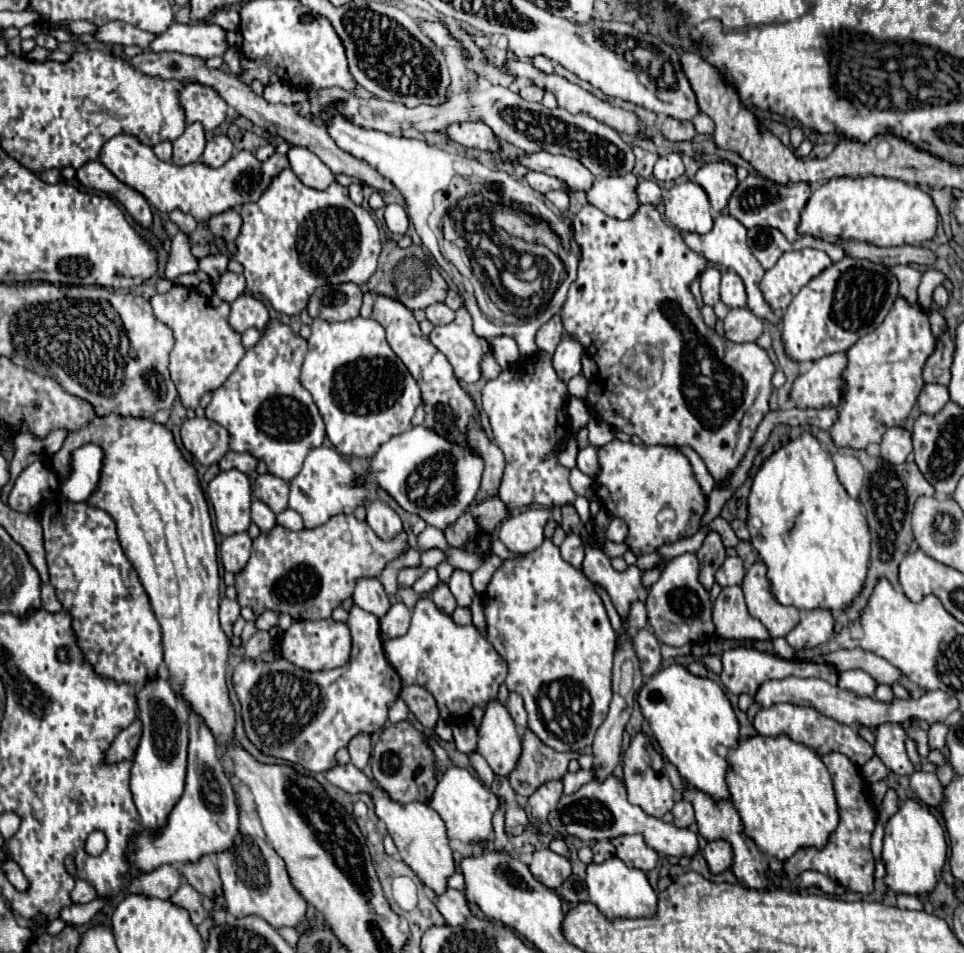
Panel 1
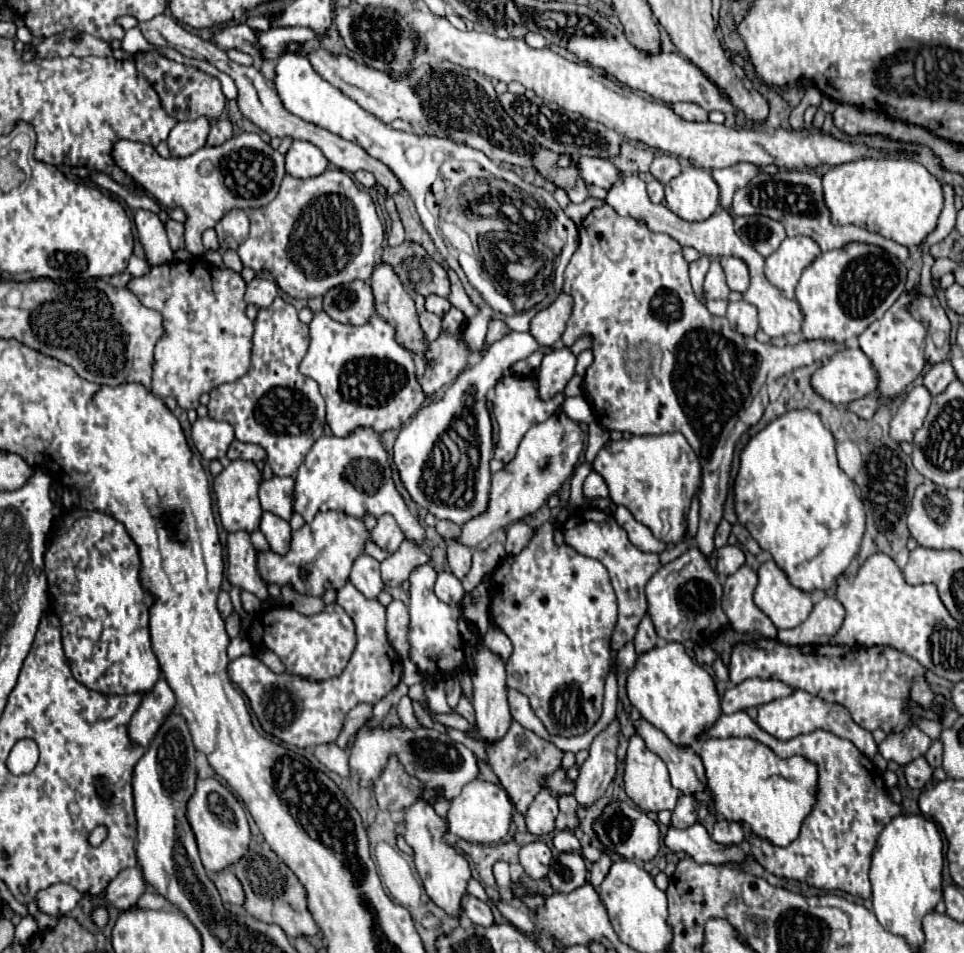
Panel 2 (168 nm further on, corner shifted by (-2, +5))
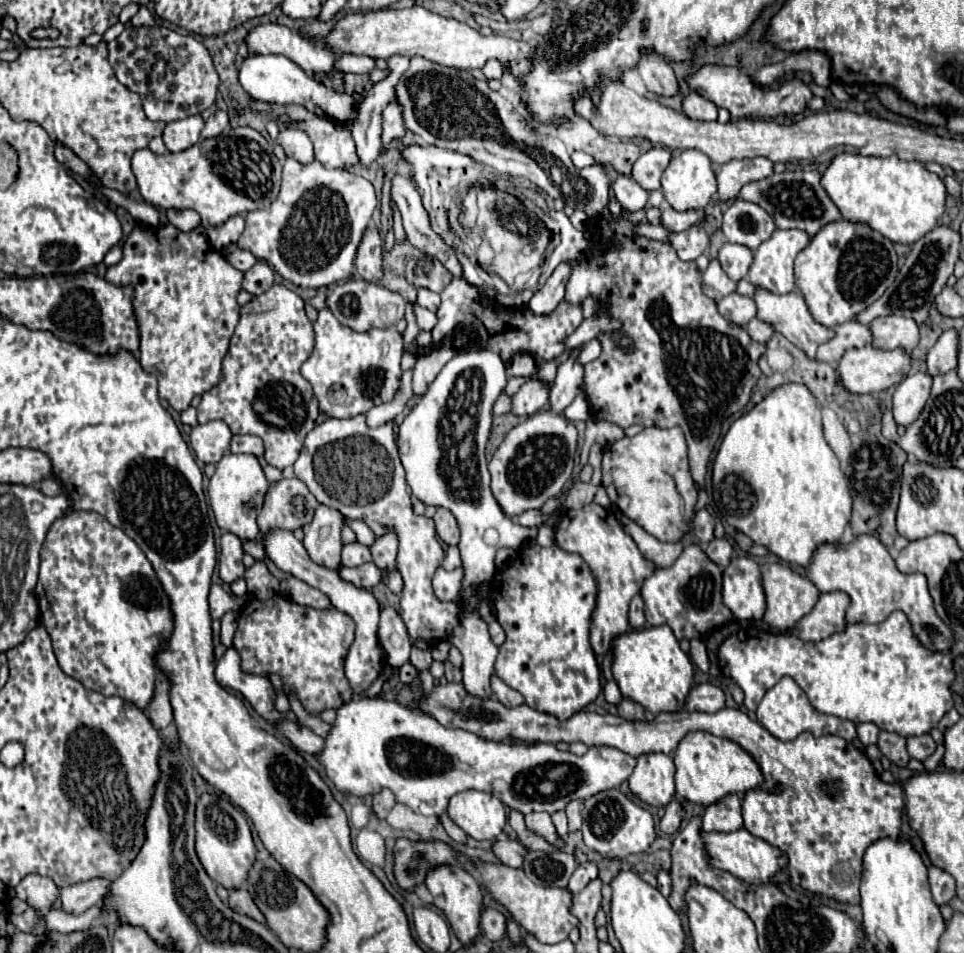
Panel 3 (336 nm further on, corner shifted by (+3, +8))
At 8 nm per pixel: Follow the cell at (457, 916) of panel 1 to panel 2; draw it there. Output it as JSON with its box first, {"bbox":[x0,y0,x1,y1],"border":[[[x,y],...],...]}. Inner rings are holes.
{"bbox":[462,893,494,927],"border":[[[466,893],[462,897],[462,915],[466,915],[472,923],[478,923],[478,925],[484,925],[484,927],[494,923],[490,907],[484,901],[480,901],[474,895],[470,895],[470,893]]]}

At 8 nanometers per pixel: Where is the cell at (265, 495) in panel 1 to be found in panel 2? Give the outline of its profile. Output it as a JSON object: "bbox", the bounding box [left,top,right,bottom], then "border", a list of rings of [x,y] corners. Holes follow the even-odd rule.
{"bbox":[260,477,294,519],"border":[[[272,477],[260,483],[260,503],[264,511],[272,511],[282,519],[292,517],[292,491],[294,479],[292,477]]]}

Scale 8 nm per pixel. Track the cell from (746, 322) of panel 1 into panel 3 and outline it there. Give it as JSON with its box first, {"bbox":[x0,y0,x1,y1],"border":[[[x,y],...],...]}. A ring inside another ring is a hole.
{"bbox":[717,292,757,326],"border":[[[737,292],[721,298],[717,306],[719,306],[721,316],[725,316],[729,322],[739,324],[739,326],[745,326],[757,314],[757,308],[755,308],[753,298],[741,296]]]}

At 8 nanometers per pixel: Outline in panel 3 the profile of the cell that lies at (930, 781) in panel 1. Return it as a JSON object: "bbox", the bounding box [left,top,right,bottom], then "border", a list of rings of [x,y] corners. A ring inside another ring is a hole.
{"bbox":[877,732,909,766],"border":[[[881,732],[879,734],[879,742],[877,742],[879,750],[897,766],[907,766],[909,762],[909,754],[905,750],[905,738],[901,734],[895,732]]]}

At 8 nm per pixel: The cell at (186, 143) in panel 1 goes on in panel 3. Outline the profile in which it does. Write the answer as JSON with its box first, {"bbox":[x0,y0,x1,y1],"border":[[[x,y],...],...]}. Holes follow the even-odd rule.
{"bbox":[163,114,205,152],"border":[[[199,114],[189,116],[185,120],[169,122],[163,130],[163,142],[165,142],[167,150],[169,152],[183,152],[183,150],[191,148],[193,144],[197,144],[203,126],[205,126],[205,122]]]}

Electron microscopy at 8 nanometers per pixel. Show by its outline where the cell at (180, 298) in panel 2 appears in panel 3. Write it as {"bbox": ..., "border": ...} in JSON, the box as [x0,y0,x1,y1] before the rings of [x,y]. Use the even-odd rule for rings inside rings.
{"bbox":[105,222,243,412],"border":[[[165,222],[159,226],[137,224],[133,232],[125,238],[121,262],[107,268],[105,280],[115,286],[133,286],[133,310],[139,330],[141,368],[157,376],[159,398],[165,398],[169,406],[177,412],[187,410],[193,396],[207,392],[219,382],[221,360],[229,348],[229,340],[239,320],[241,306],[237,304],[237,292],[241,290],[243,272],[233,268],[227,258],[209,244],[203,226],[197,226],[191,232],[181,232],[173,224]]]}

